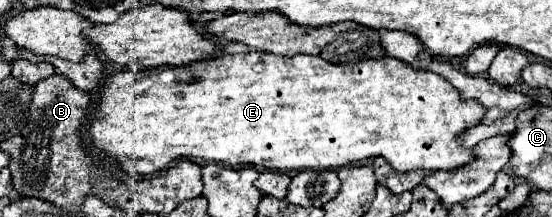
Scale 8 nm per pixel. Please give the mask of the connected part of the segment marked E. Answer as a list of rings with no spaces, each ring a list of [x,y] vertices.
[[[247,52],[247,54],[225,54],[223,58],[211,58],[211,60],[197,60],[187,66],[157,66],[151,70],[122,71],[111,78],[105,80],[103,88],[103,98],[101,104],[95,108],[95,120],[89,128],[93,142],[99,150],[105,154],[117,158],[123,168],[129,174],[135,176],[147,176],[157,170],[163,170],[171,164],[175,158],[203,158],[203,160],[213,160],[213,162],[223,162],[227,166],[237,166],[237,164],[253,164],[259,168],[275,170],[275,172],[285,172],[285,170],[325,170],[325,168],[343,168],[355,162],[363,160],[373,160],[377,156],[383,156],[393,170],[399,172],[409,172],[409,170],[455,170],[457,166],[469,164],[473,160],[473,152],[463,148],[461,136],[469,126],[475,126],[483,120],[485,116],[485,106],[479,104],[477,100],[463,100],[459,96],[459,90],[455,90],[443,76],[413,68],[411,64],[397,60],[397,58],[369,58],[361,60],[355,64],[331,64],[325,62],[323,58],[315,56],[275,56],[269,52]]]

